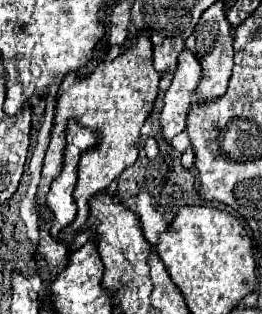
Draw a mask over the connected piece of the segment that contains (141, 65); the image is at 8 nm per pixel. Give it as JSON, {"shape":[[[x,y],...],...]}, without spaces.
{"shape":[[[138,32],[136,42],[130,48],[126,48],[118,58],[114,58],[108,64],[102,62],[94,70],[92,76],[76,80],[66,92],[60,94],[58,106],[56,106],[54,128],[52,128],[52,140],[50,140],[50,146],[46,150],[46,158],[44,158],[42,182],[40,182],[38,194],[36,194],[36,200],[38,200],[40,206],[44,204],[44,192],[48,192],[50,182],[56,178],[56,174],[60,174],[62,156],[64,156],[62,152],[64,152],[66,122],[68,120],[80,120],[82,126],[86,126],[90,130],[98,130],[100,132],[100,142],[98,142],[96,148],[84,152],[82,158],[80,158],[80,176],[78,176],[78,184],[76,184],[76,206],[78,206],[76,220],[68,228],[64,228],[64,232],[60,234],[60,240],[54,240],[48,234],[48,222],[42,222],[42,226],[40,226],[38,252],[46,258],[48,266],[38,268],[38,276],[48,286],[52,284],[56,274],[68,264],[68,256],[70,256],[68,254],[68,244],[74,242],[82,222],[86,222],[88,214],[90,214],[88,200],[96,192],[106,190],[110,186],[110,182],[116,180],[126,166],[132,166],[136,162],[138,144],[140,144],[140,128],[142,128],[144,120],[148,118],[148,114],[152,112],[152,106],[156,102],[158,80],[160,80],[160,74],[152,66],[150,38],[144,32]]]}

